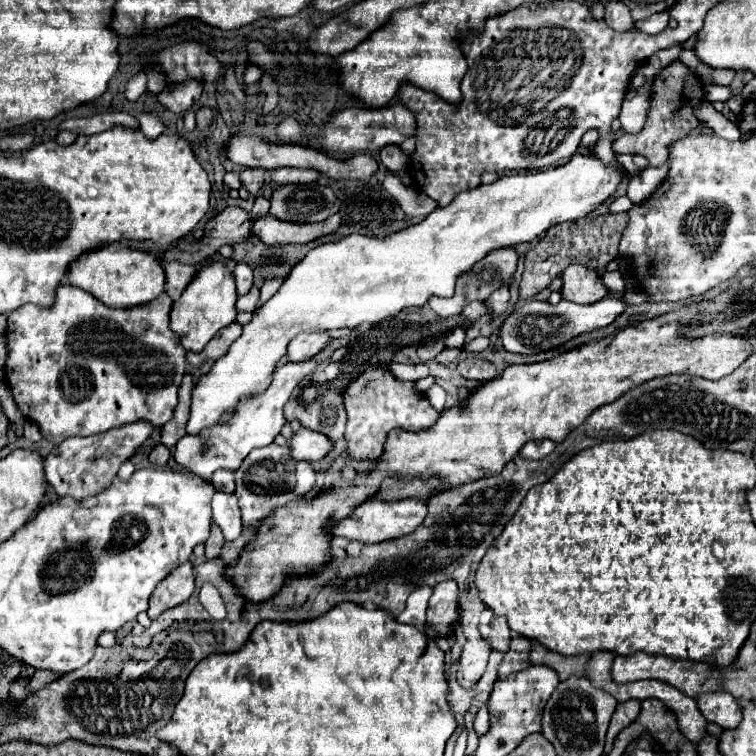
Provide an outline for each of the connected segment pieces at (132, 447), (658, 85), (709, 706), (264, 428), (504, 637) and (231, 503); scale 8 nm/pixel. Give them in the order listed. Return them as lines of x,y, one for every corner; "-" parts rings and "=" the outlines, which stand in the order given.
129,423
129,427
117,427
101,435
65,439
61,445
53,447
51,453
45,457
45,479
53,485
59,497
69,495
79,499
95,495
111,483
121,463
131,459
131,455
143,445
151,431
153,427
149,427
149,423
=
673,61
669,67
665,67
653,81
651,91
651,111
647,117
647,123
639,135
623,135
613,143
615,153
639,153
649,159
653,167
661,165
669,157
669,147
689,135
695,127
699,127
697,117
693,115
693,109
703,101
703,87
695,79
693,71
687,69
681,61
=
725,691
699,695
697,697
697,707
707,721
717,723
723,731
725,729
735,729
741,723
741,707
733,699
733,695
729,695
=
315,359
303,361
303,363
285,363
277,367
273,375
273,383
259,395
243,397
233,415
227,421
221,421
213,427
207,427
199,431
197,435
185,435
175,445
175,461
189,469
191,473
209,479
217,469
229,469
237,471
237,467
243,463
243,459
249,455
249,451
257,447
265,447
273,443
273,439
279,435
281,427
285,425
283,417
283,405
289,401
293,391
301,385
305,375
309,375
315,367
=
493,617
491,623
487,625
481,625
479,627
483,639
495,649
495,651
501,651
505,653
509,649
509,641
511,641
511,629
505,621
505,617
=
217,493
213,497
213,521
221,527
227,541
233,541
241,535
241,513
235,495
229,493

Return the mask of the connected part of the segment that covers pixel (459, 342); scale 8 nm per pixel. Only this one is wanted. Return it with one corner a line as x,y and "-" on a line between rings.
455,327
455,329
451,329
451,331
447,333
445,345
447,345
447,347
463,347
463,343
465,343
463,337
465,337
465,329

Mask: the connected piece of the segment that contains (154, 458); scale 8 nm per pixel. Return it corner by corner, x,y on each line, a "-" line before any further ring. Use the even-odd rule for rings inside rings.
155,445
153,451
149,453
149,461
151,461
153,465
163,467
163,465
167,463
167,459
169,459
169,449
167,449
165,445

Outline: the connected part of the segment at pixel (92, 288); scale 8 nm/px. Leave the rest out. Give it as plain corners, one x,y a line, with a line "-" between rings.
109,243
97,251
85,253
69,267
65,281
85,289
109,307
137,307
151,303
161,293
165,293
165,271
161,263
153,255
125,247
123,243

